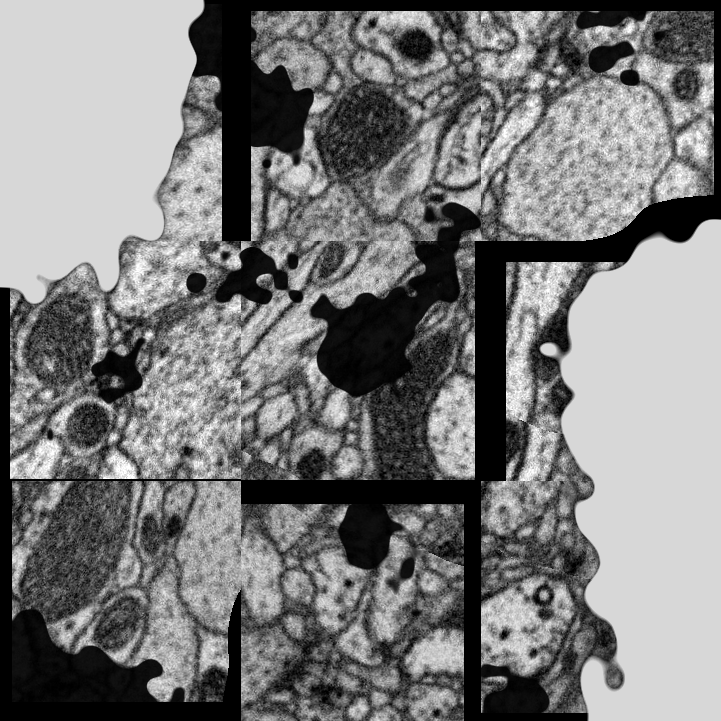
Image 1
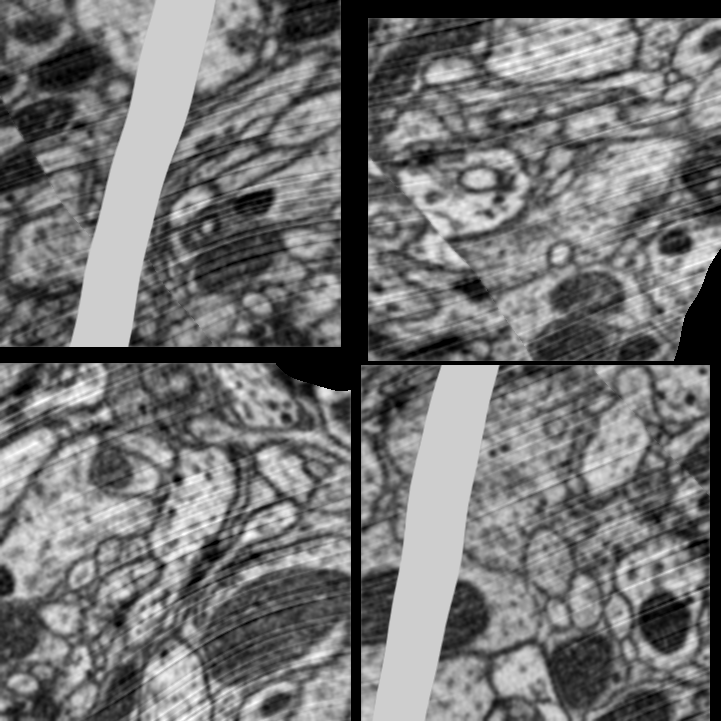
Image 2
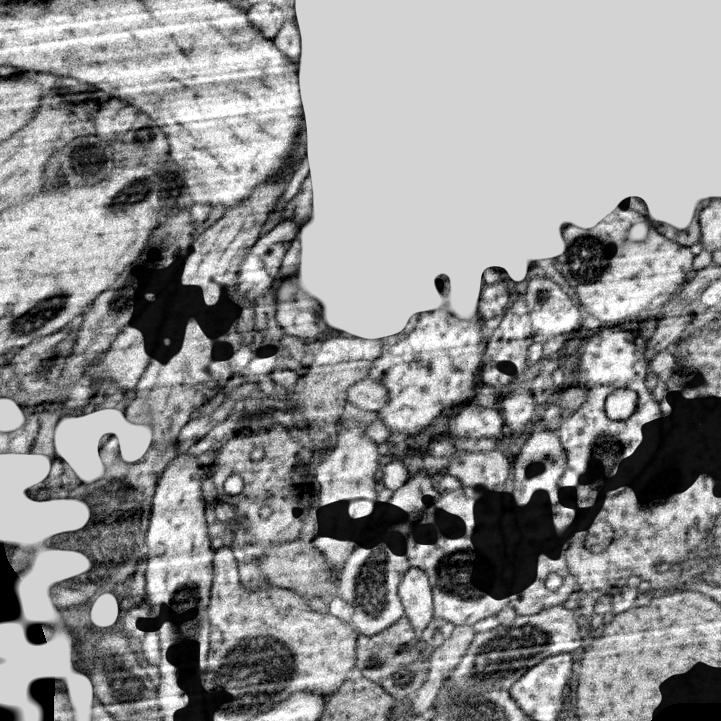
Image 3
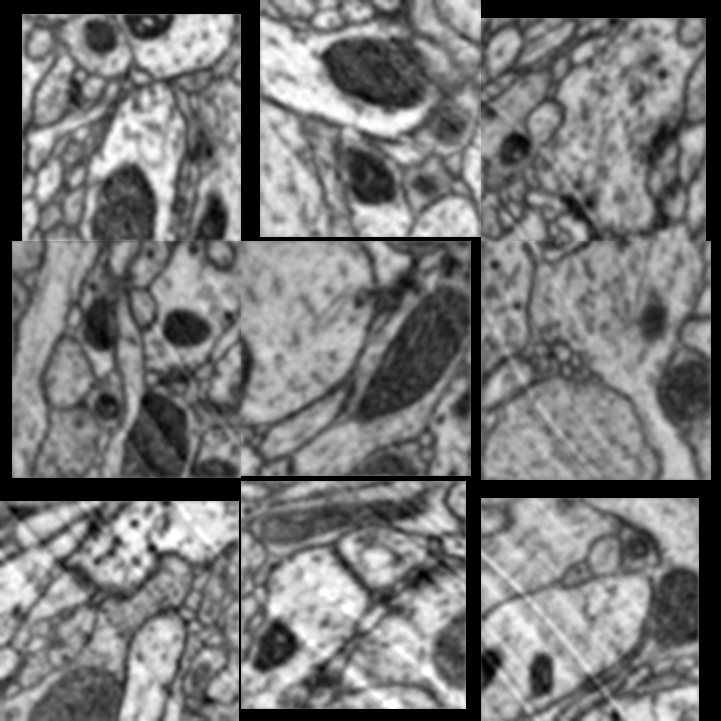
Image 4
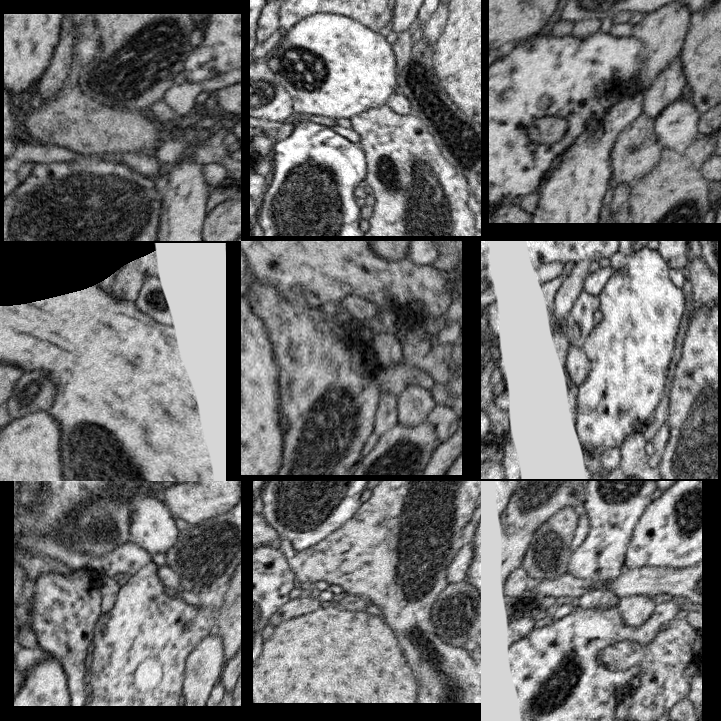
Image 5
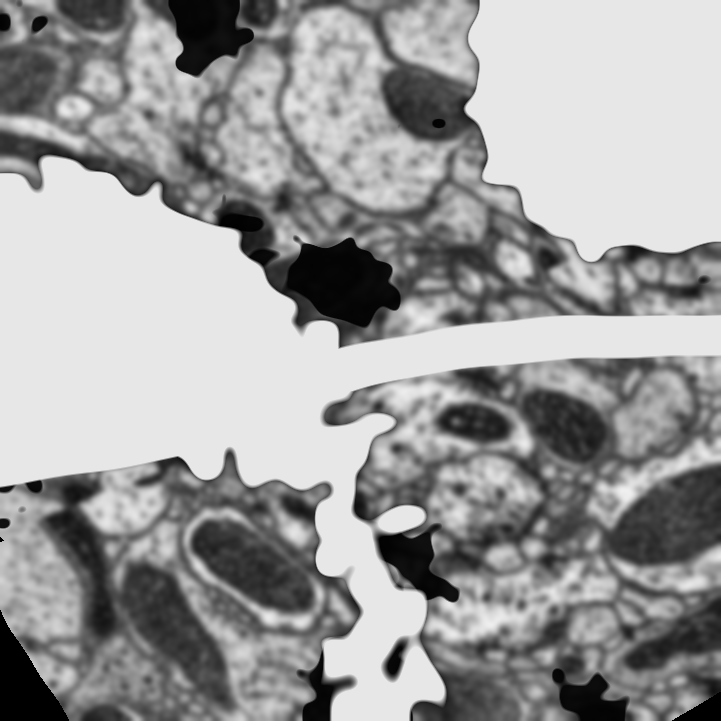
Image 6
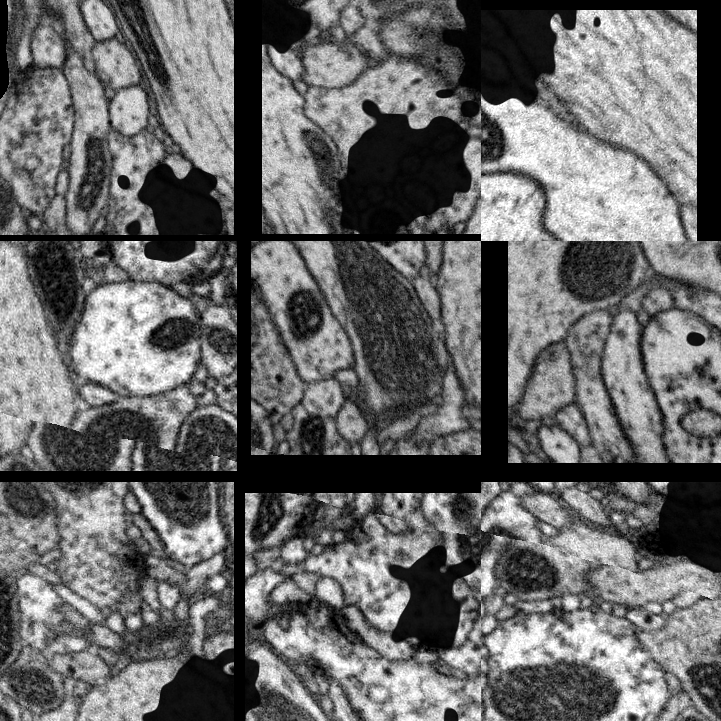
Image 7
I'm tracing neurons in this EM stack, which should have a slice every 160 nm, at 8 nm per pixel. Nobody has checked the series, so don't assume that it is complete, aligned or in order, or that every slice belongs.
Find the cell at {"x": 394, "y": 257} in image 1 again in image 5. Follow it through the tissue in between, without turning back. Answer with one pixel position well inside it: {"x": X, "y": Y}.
{"x": 333, "y": 398}

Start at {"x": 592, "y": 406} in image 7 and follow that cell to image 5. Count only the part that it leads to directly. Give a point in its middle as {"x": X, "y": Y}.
{"x": 665, "y": 31}

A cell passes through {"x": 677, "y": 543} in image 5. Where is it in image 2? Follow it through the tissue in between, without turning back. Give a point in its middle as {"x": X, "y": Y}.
{"x": 198, "y": 495}

